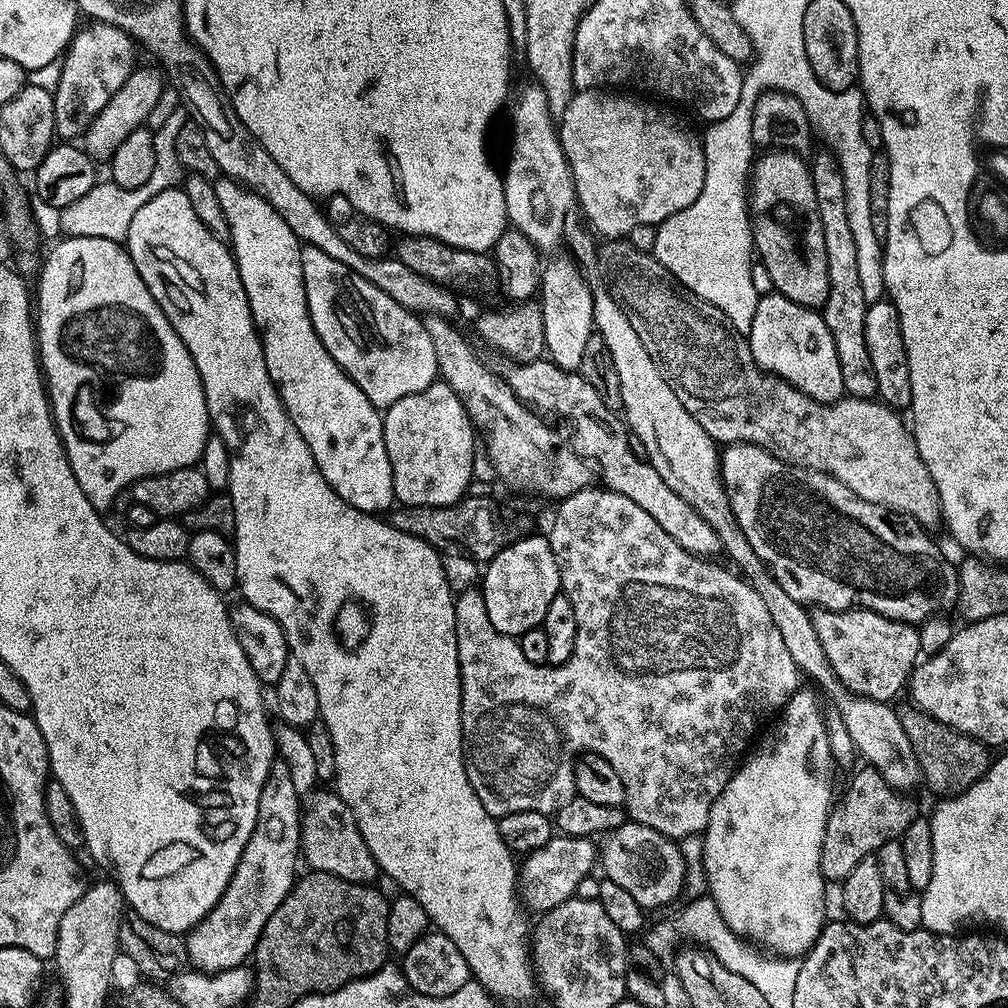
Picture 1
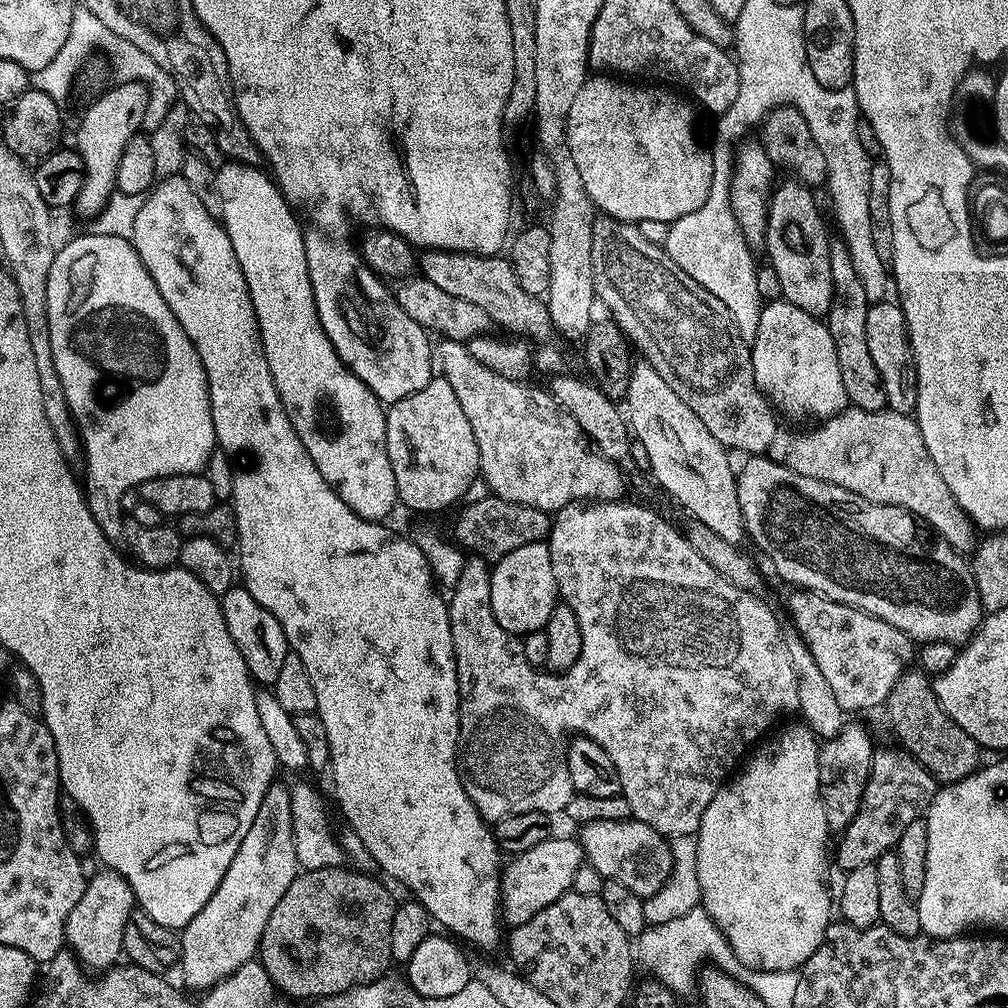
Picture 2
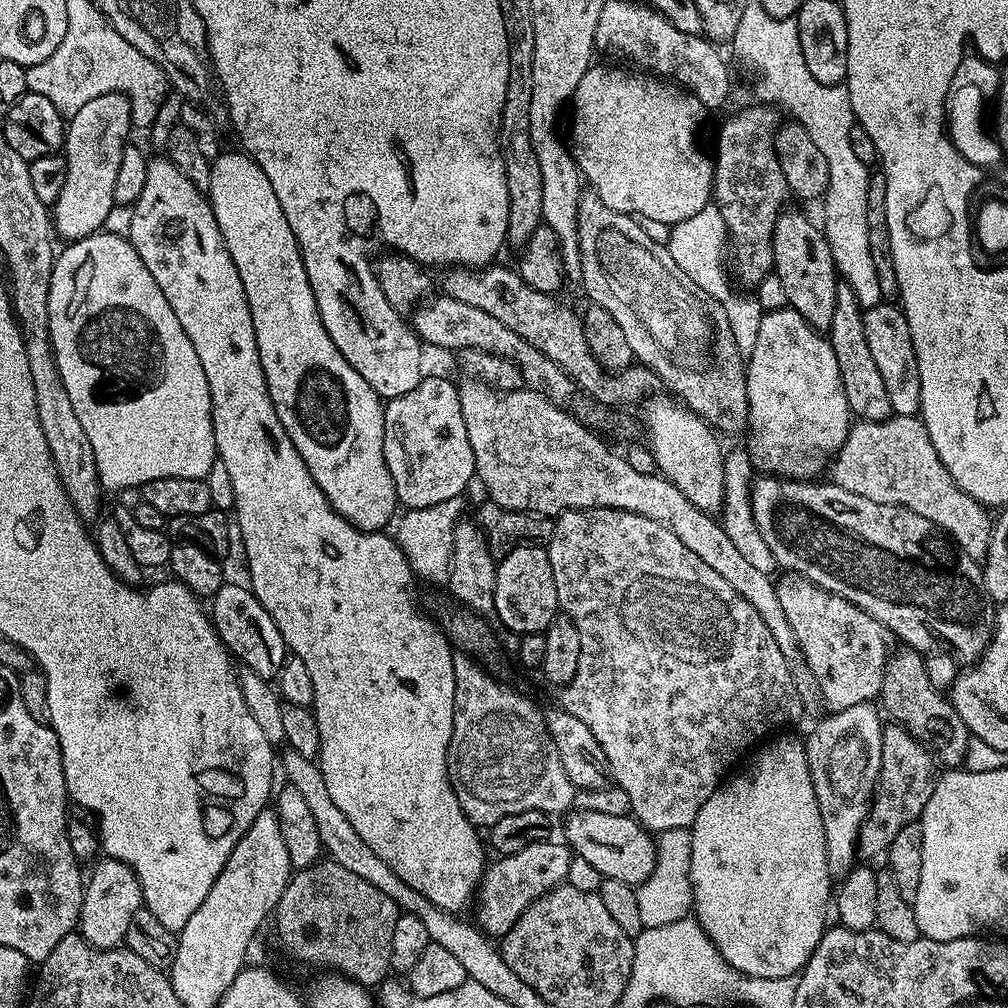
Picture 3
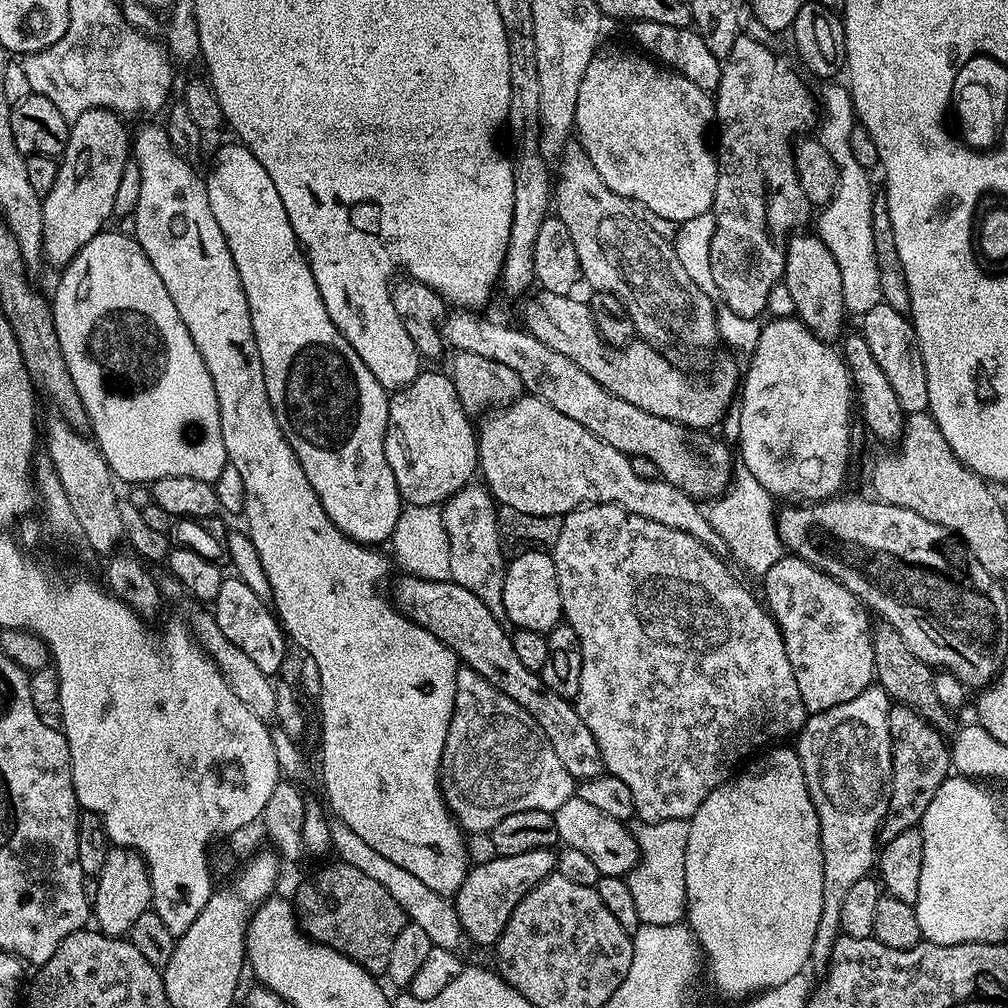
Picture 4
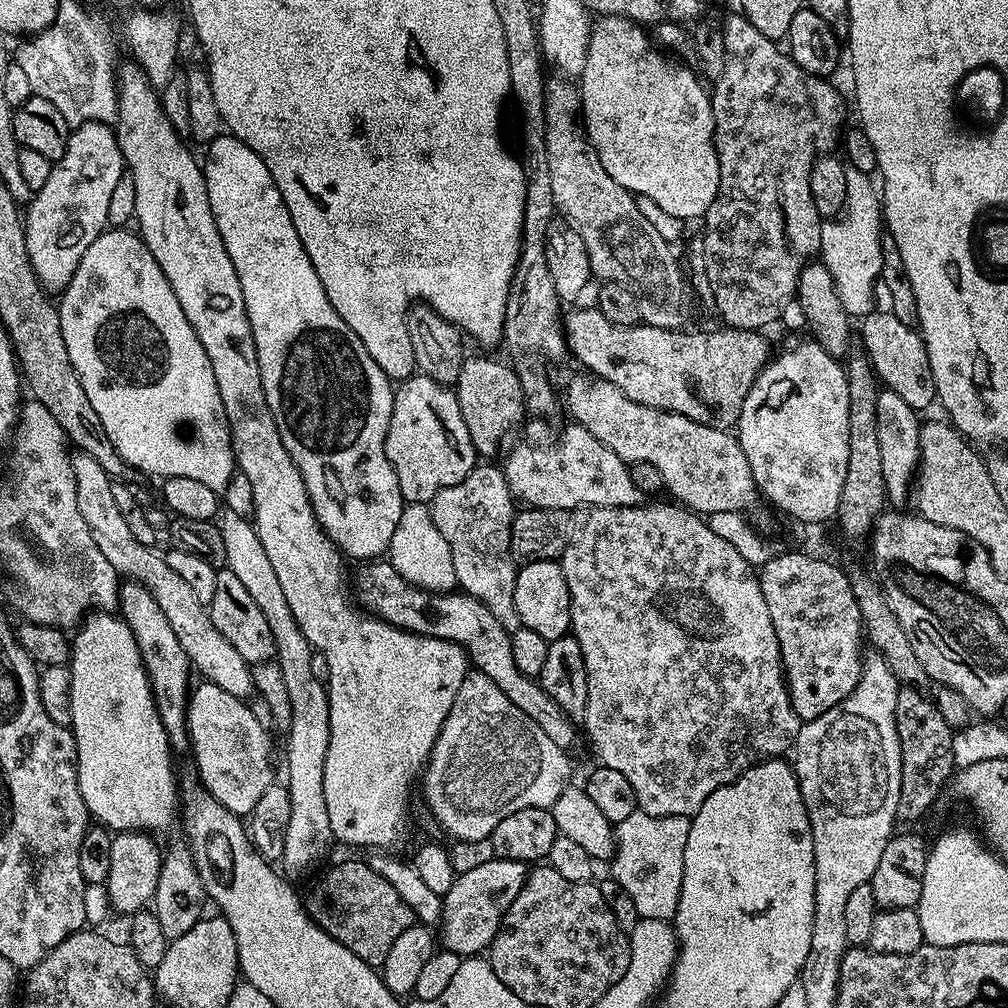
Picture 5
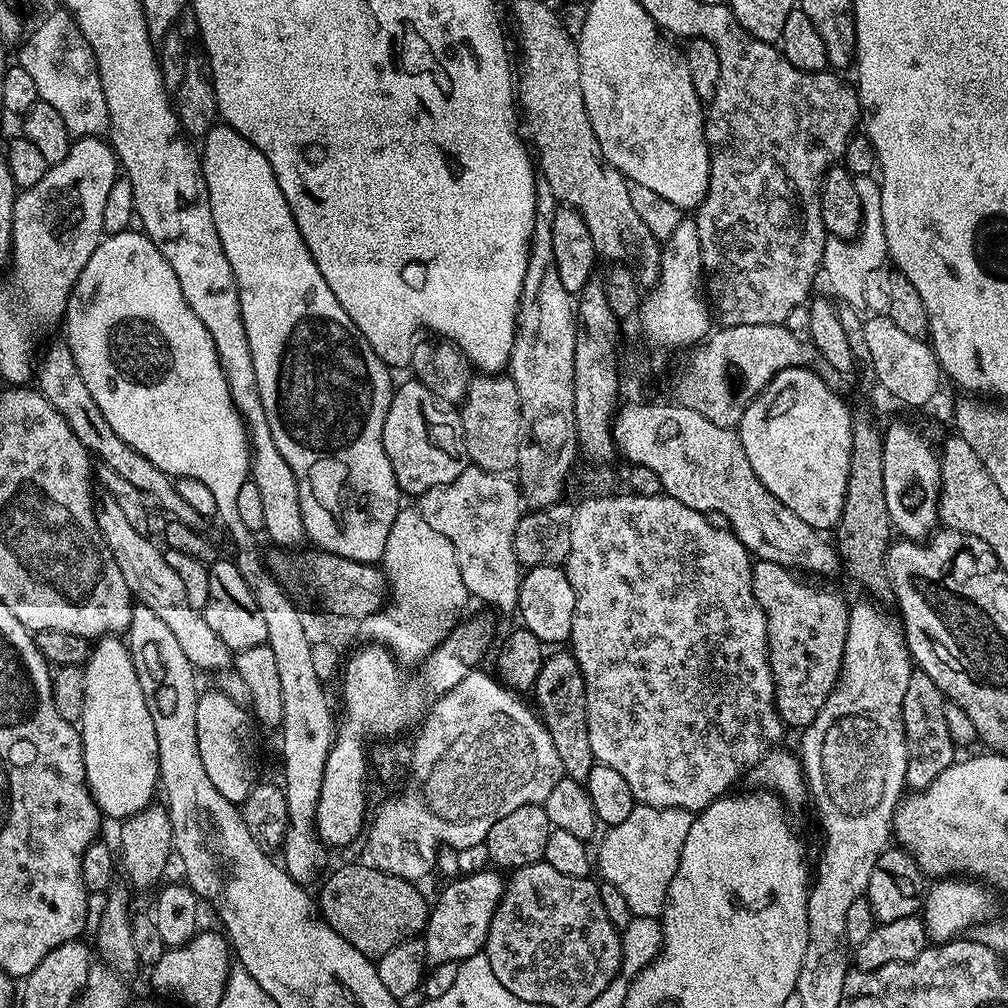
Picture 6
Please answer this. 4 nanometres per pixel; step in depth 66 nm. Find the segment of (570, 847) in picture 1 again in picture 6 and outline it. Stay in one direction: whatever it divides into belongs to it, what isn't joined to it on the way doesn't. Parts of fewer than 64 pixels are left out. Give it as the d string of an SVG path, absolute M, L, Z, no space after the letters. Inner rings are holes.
M491 871L472 872L469 876L460 876L450 881L441 890L436 904L434 900L428 914L428 924L422 933L429 965L445 964L451 960L459 962L483 953L490 922L494 918L494 910L498 910L506 883L499 871Z

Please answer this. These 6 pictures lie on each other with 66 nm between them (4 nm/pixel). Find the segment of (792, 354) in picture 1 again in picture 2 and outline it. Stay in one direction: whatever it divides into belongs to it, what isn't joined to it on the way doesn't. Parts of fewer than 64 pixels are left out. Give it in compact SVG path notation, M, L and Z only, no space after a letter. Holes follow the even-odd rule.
M783 298L767 301L761 307L758 330L756 337L750 342L750 347L756 384L781 413L793 412L796 416L827 418L837 416L849 407L846 386L842 386L842 370L838 370L834 338L830 338L830 330L823 319L806 314L806 310L798 310L798 306Z

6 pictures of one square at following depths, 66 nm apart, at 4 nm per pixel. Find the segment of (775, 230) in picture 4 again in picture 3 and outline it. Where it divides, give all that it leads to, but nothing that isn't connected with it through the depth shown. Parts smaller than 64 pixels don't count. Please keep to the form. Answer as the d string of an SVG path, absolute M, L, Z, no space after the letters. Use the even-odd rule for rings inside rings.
M759 102L753 105L734 113L720 128L714 151L714 203L722 210L722 220L726 222L730 260L736 263L735 279L757 286L773 275L772 235L790 193L776 157L777 109Z

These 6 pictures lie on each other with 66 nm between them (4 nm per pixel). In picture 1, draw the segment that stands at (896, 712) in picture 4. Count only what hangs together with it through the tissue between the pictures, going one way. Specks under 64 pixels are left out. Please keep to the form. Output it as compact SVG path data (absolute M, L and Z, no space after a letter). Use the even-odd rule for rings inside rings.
M871 767L864 769L848 784L848 793L844 801L829 815L826 834L822 838L820 855L820 873L825 881L846 879L850 870L862 862L862 858L875 854L886 842L899 840L904 835L906 826L914 818L912 804L903 796L903 791L887 784L886 779Z

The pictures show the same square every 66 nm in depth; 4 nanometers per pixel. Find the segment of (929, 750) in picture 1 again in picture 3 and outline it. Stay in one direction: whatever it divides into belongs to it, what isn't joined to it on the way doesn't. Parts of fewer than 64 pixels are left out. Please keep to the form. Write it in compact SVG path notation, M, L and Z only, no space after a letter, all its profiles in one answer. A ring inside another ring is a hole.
M907 646L898 648L889 655L886 674L882 678L882 690L878 700L883 711L887 715L889 713L891 715L889 717L895 723L903 725L913 737L930 743L943 767L961 767L972 737L969 728L954 709L951 699L930 684L924 665L925 657L915 648Z

